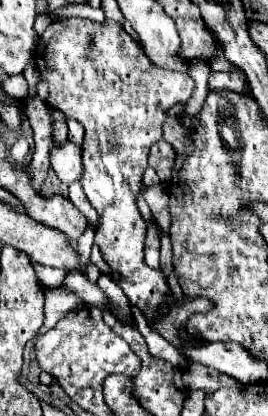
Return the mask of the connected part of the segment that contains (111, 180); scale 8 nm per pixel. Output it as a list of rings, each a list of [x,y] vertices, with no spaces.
[[[66,18],[52,22],[38,40],[34,62],[40,72],[36,96],[84,126],[84,170],[80,184],[100,214],[94,236],[94,246],[106,262],[100,270],[110,272],[128,300],[148,316],[164,296],[172,300],[172,294],[164,274],[148,268],[144,262],[146,222],[136,206],[136,194],[142,190],[148,150],[162,140],[166,112],[190,98],[194,80],[182,72],[152,68],[136,40],[114,20],[92,22]]]

